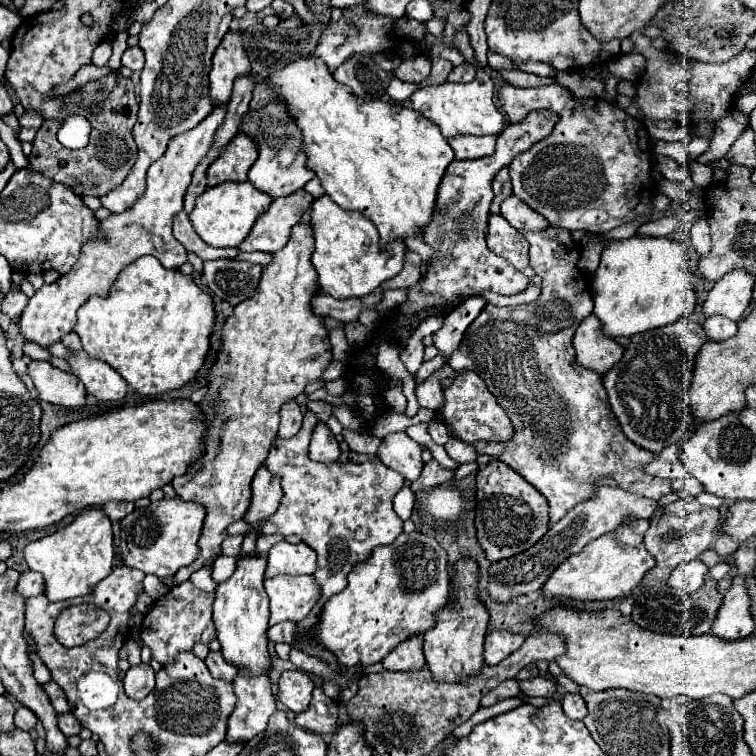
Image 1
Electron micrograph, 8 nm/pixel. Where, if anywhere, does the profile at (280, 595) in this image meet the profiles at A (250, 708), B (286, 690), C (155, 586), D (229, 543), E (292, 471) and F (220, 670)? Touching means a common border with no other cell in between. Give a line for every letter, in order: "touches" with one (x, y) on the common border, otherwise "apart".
A: apart
B: apart
C: apart
D: apart
E: touches (319, 599)
F: apart

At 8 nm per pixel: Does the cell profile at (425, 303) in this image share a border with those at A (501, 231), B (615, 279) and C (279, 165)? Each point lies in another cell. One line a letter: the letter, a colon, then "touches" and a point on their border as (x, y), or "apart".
A: touches (500, 255)
B: apart
C: apart

